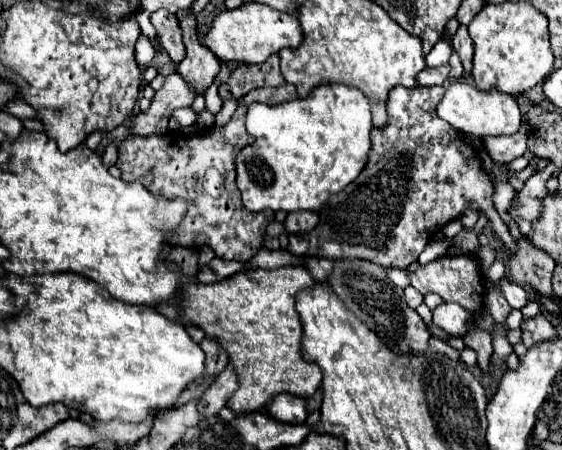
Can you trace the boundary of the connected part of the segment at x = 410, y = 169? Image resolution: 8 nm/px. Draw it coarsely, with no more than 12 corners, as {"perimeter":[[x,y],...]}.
{"perimeter":[[391,91],[363,173],[293,255],[407,269],[465,209],[509,249],[493,181],[435,107]]}

